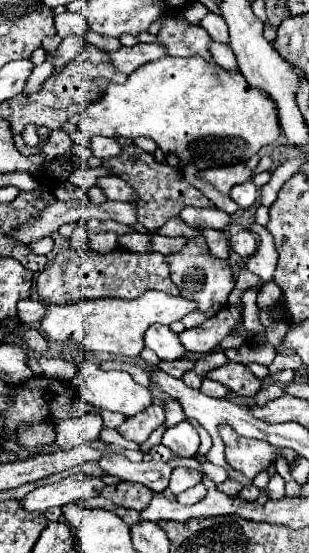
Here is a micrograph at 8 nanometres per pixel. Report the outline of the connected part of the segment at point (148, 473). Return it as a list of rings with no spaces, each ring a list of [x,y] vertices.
[[[116,453],[104,456],[98,464],[105,472],[108,472],[108,475],[116,476],[120,480],[132,480],[132,482],[144,484],[146,488],[152,488],[154,492],[166,490],[170,482],[170,474],[172,474],[166,462],[144,460],[140,464],[132,464],[124,455]]]

